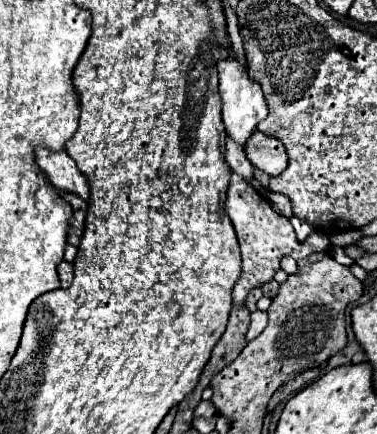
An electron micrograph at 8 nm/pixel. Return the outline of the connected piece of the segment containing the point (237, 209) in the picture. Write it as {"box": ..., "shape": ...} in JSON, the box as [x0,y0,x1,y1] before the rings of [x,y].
{"box":[225,173,331,307],"shape":[[[235,173],[231,175],[225,211],[237,231],[237,239],[241,245],[241,257],[243,257],[243,271],[241,271],[237,285],[233,287],[233,305],[235,307],[241,307],[245,303],[251,289],[265,285],[267,281],[273,279],[275,271],[279,271],[281,257],[287,255],[293,259],[303,259],[315,251],[325,251],[331,245],[329,239],[321,233],[311,233],[305,241],[299,241],[291,223],[283,215],[275,213],[271,209],[271,205],[267,203],[267,199],[263,195],[259,195],[257,189],[253,189],[249,183],[245,183],[245,179],[241,179]]]}

